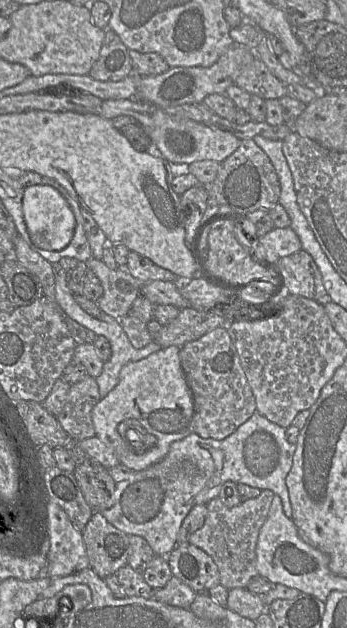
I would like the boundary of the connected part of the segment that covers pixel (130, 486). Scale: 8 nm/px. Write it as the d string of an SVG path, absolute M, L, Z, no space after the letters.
M256 411L223 440L202 438L191 433L173 442L159 462L116 483L115 503L101 513L122 532L144 538L157 556L168 556L172 552L190 510L196 505L207 505L218 497L227 481L271 490L281 498L285 516L292 519L286 477L293 465L295 450L296 444L286 440L286 429Z

